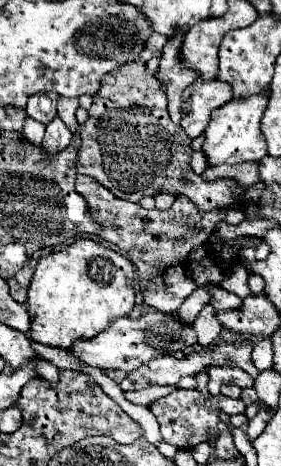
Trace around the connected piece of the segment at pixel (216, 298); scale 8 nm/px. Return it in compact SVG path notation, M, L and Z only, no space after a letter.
M209 284L211 286L211 306L215 308L215 312L221 312L221 310L237 310L237 306L241 306L241 298L223 290L221 286L215 286L215 284Z

